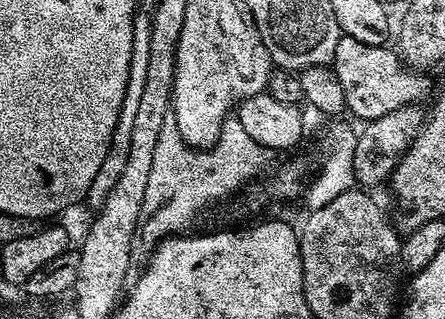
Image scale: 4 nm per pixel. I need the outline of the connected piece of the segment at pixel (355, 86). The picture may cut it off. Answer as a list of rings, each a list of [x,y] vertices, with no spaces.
[[[341,34],[334,44],[333,70],[339,76],[339,84],[343,84],[345,104],[348,113],[362,120],[374,120],[387,116],[410,104],[417,104],[420,98],[429,94],[429,82],[424,73],[414,73],[413,82],[409,79],[410,71],[396,49],[389,50],[388,45],[372,46],[363,44],[351,36]]]

